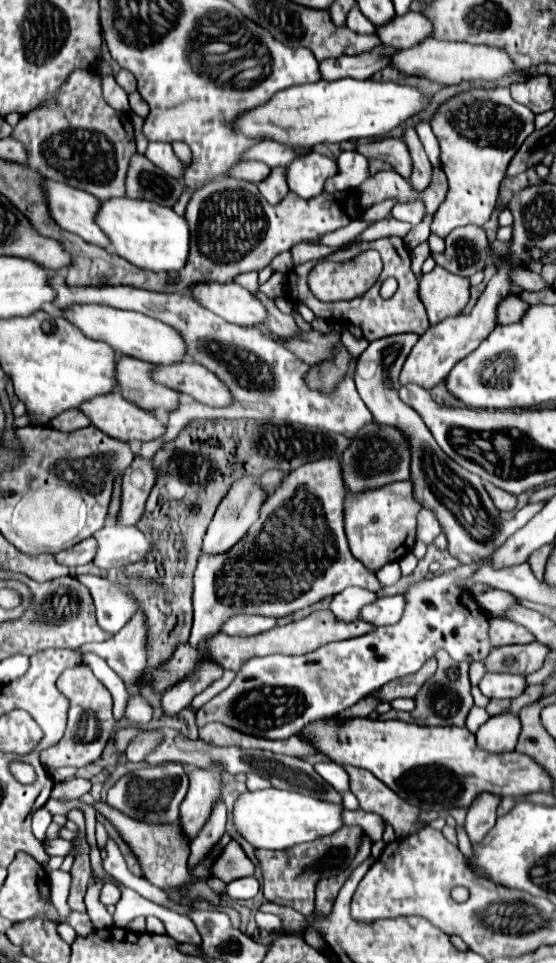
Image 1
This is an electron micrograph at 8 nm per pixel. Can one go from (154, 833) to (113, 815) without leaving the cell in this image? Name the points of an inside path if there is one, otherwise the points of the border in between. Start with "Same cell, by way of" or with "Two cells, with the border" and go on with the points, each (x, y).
Same cell, by way of (134, 832)

